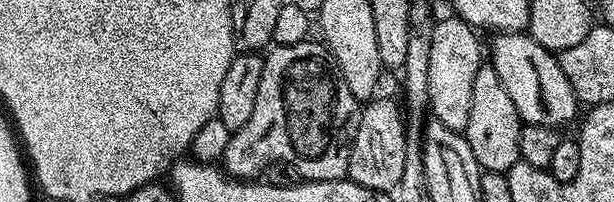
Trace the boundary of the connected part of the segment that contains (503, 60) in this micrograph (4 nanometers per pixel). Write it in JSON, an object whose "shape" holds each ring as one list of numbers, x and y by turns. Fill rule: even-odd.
{"shape":[[499,33,492,39,495,40,491,43,491,51,489,47,489,65,497,77,501,77,501,85,505,85,505,93,509,93,513,105,517,105,520,120,524,124,556,129,563,129,566,123,574,124,580,114,581,104,573,93,573,85,569,85,569,77,561,73,558,58,537,45,529,33]]}

